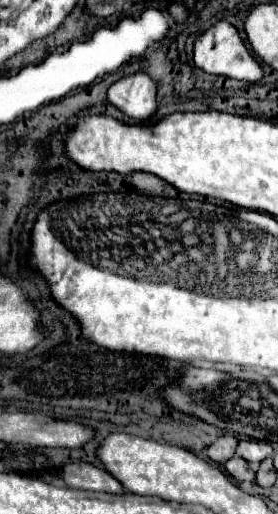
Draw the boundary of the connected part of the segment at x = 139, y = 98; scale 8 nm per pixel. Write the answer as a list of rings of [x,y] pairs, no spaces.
[[[143,71],[125,75],[107,89],[109,103],[113,103],[117,109],[121,109],[135,121],[147,121],[155,115],[155,95],[155,81]]]

